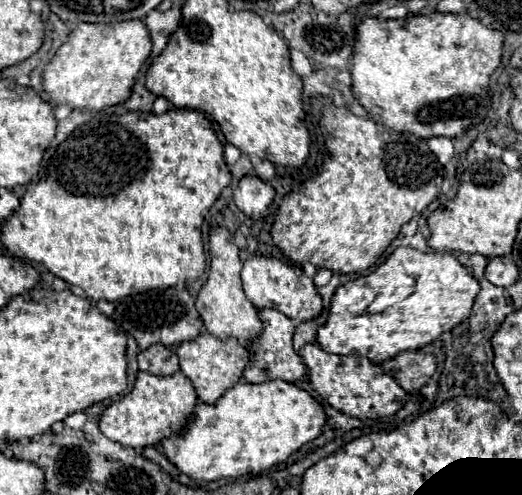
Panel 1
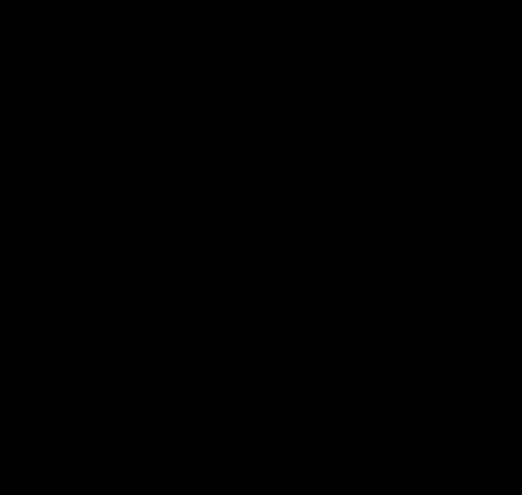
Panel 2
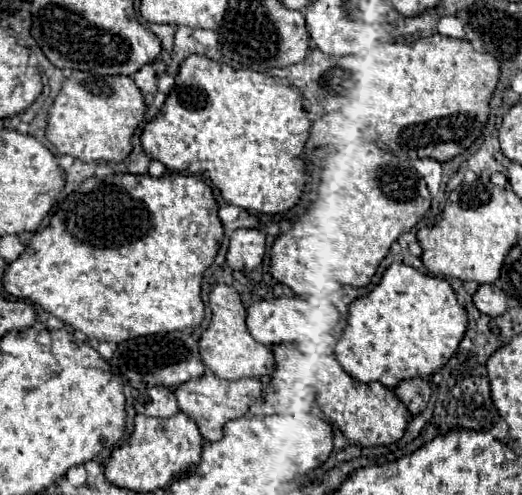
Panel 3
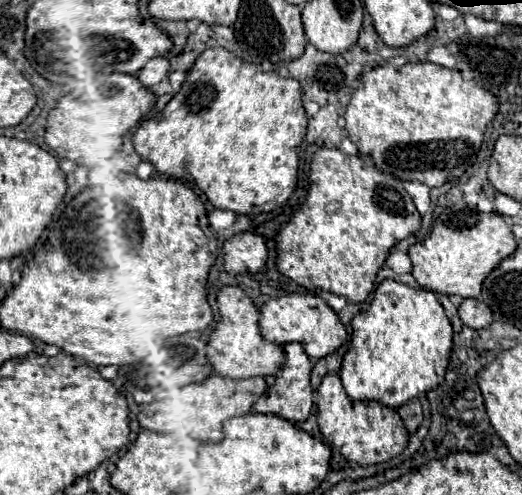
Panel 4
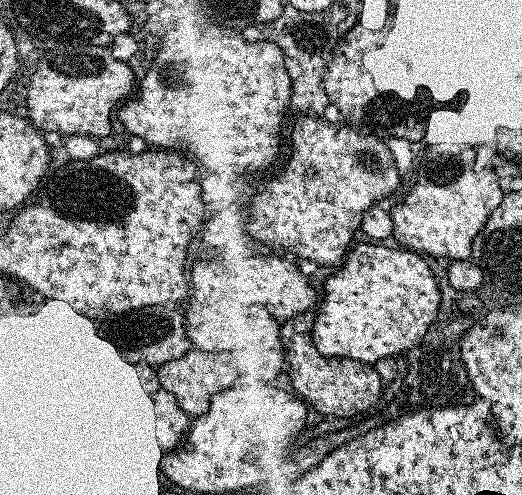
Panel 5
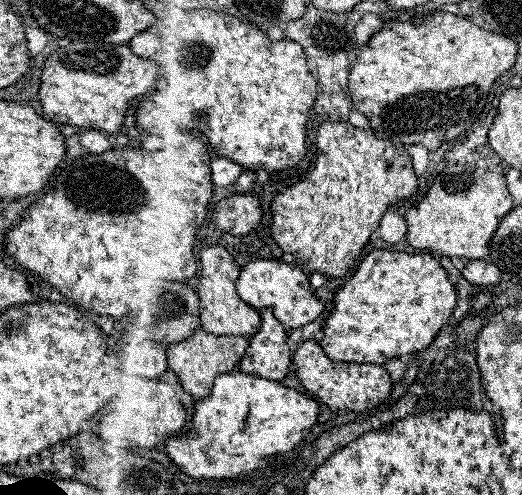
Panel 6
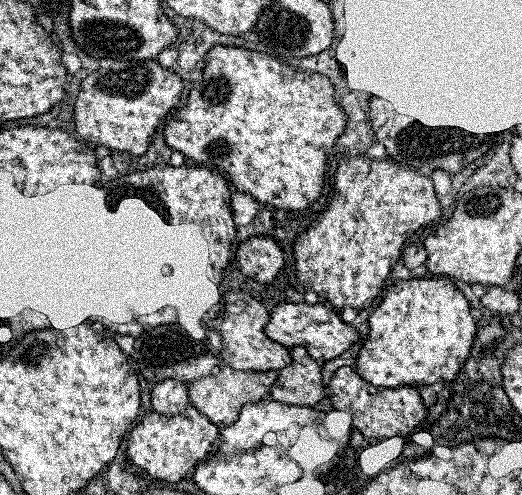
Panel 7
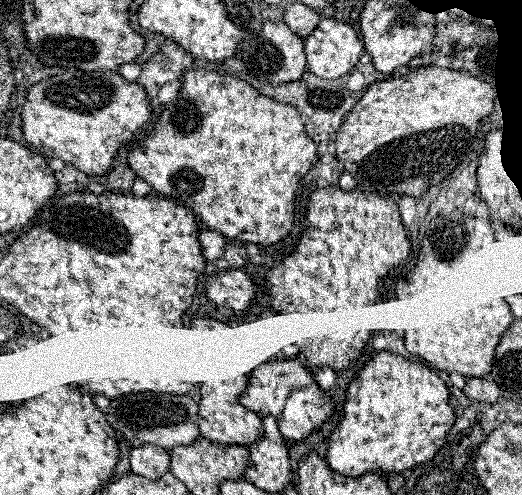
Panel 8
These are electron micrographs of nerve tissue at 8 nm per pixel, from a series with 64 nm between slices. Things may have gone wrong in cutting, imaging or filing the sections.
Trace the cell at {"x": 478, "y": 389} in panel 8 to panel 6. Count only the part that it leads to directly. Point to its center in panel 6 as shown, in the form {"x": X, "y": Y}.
{"x": 478, "y": 273}

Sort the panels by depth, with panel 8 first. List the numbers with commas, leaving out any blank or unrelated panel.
8, 7, 6, 5, 4, 3, 1

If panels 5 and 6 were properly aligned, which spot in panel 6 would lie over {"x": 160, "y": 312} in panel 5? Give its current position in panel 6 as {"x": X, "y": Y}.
{"x": 166, "y": 288}

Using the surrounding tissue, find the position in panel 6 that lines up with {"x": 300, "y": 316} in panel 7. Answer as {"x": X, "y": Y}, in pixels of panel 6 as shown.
{"x": 274, "y": 276}

